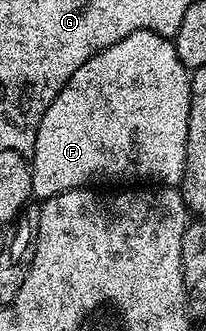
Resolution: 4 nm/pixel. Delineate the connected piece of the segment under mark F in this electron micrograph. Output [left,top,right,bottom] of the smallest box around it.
[29,33,190,201]

